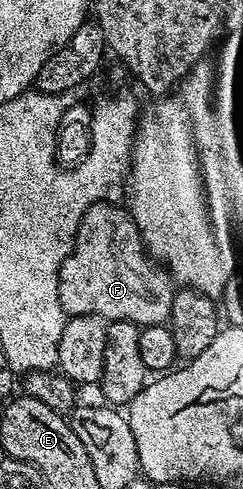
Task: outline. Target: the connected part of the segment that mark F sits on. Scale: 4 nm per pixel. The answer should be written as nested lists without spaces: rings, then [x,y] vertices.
[[[95,202],[82,216],[80,227],[72,243],[72,251],[60,269],[58,276],[58,300],[65,315],[93,314],[110,322],[133,322],[138,327],[162,326],[172,314],[174,283],[167,270],[158,269],[140,238],[131,214],[123,205]]]

